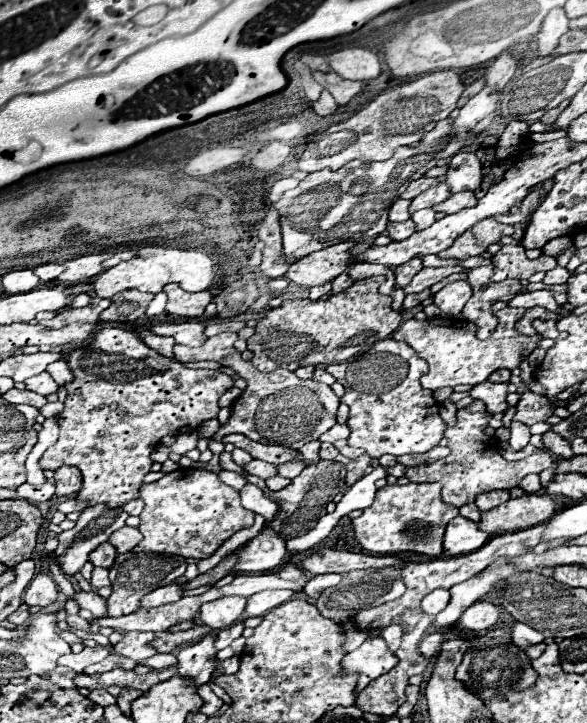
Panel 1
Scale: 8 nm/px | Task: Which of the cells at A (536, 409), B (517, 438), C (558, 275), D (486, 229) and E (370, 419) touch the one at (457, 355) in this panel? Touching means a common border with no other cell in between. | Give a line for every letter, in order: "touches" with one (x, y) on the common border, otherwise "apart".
A: apart
B: apart
C: apart
D: apart
E: touches (420, 357)

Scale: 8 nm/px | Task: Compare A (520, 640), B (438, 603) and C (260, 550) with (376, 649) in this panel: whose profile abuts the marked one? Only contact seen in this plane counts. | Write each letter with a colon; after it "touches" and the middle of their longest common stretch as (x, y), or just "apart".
A: apart
B: apart
C: apart

